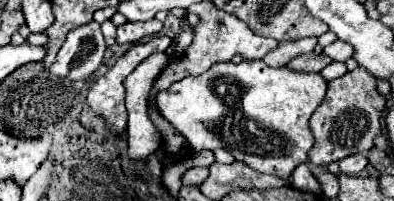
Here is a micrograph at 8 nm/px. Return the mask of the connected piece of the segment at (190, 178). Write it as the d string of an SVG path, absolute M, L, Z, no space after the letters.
M196 167L196 169L188 169L186 175L183 175L183 185L201 185L208 177L208 169L206 167Z

